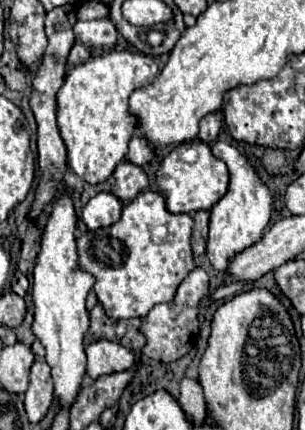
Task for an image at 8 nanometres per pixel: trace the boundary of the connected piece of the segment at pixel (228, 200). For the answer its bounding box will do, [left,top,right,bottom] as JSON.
[207,141,273,275]

